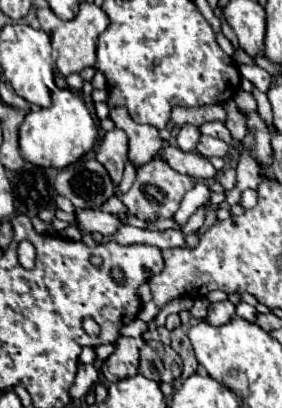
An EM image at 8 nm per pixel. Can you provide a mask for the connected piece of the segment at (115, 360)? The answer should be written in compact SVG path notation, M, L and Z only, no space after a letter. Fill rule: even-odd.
M118 337L114 353L108 357L108 361L102 367L104 377L114 383L122 377L132 377L138 373L139 351L145 344L142 337ZM118 369L118 371L116 371Z

